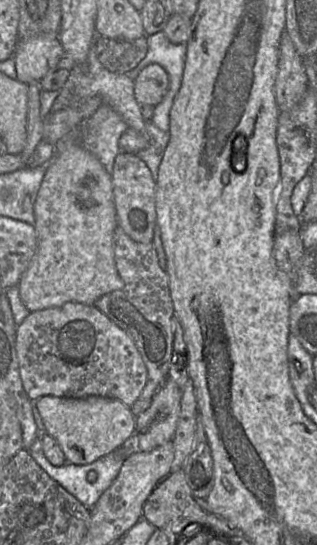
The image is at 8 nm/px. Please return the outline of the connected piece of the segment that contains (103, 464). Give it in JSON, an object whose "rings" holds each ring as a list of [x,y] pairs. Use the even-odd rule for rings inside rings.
{"rings":[[[38,436],[29,452],[37,464],[67,492],[76,497],[88,510],[91,510],[97,503],[100,496],[111,486],[120,469],[122,468],[125,457],[120,451],[102,457],[101,459],[87,465],[76,465],[65,463],[63,466],[54,466],[45,457],[42,447],[41,437]]]}

